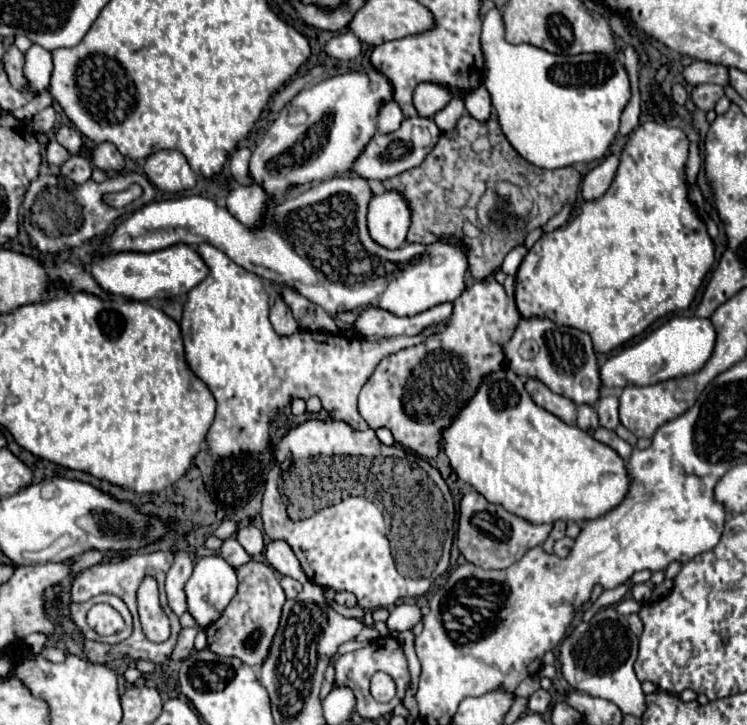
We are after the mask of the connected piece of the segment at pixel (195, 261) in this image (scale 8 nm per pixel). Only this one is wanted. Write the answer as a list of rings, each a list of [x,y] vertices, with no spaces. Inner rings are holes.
[[[175,244],[171,248],[151,254],[119,252],[109,254],[105,258],[95,258],[91,262],[91,276],[105,292],[139,302],[183,296],[189,290],[193,290],[207,276],[207,272],[209,270],[201,260],[201,256],[187,244]]]

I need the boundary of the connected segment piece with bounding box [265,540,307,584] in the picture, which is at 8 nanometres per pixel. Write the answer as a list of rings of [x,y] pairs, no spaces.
[[[283,540],[269,542],[265,556],[267,556],[269,564],[271,564],[277,572],[281,572],[283,576],[289,576],[289,578],[293,578],[293,580],[299,580],[301,584],[307,582],[307,576],[305,576],[305,572],[301,570],[301,564],[299,564],[299,560],[295,558],[295,554],[293,554],[293,550],[289,548],[287,542],[283,542]]]

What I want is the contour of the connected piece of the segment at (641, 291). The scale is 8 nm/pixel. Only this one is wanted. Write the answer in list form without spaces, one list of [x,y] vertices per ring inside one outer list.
[[[648,121],[641,126],[637,126],[633,130],[633,134],[629,136],[625,148],[623,148],[623,154],[621,154],[621,164],[619,164],[619,170],[615,174],[615,180],[613,184],[609,186],[609,190],[603,194],[603,198],[599,200],[591,200],[591,202],[583,202],[575,208],[571,220],[557,228],[555,232],[549,232],[549,234],[543,234],[535,246],[527,252],[517,276],[515,276],[515,302],[517,302],[517,310],[523,318],[549,318],[557,324],[563,324],[563,326],[571,326],[571,328],[577,328],[577,330],[583,330],[591,336],[593,340],[593,346],[597,352],[611,352],[615,350],[617,346],[625,344],[627,340],[631,340],[633,336],[639,336],[647,326],[651,326],[657,318],[669,314],[669,312],[677,312],[677,310],[683,310],[683,308],[689,308],[689,304],[693,302],[699,286],[703,284],[703,278],[705,274],[711,270],[713,262],[715,262],[715,250],[713,250],[713,240],[707,232],[707,226],[699,214],[699,210],[695,208],[695,204],[689,200],[689,186],[687,186],[687,180],[685,180],[685,162],[687,162],[687,150],[689,150],[689,140],[685,136],[683,130],[679,128],[669,128],[666,123],[658,123],[656,121]]]

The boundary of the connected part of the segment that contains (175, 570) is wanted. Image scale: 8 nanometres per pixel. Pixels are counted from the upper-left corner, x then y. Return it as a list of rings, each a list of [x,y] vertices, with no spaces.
[[[179,550],[175,554],[175,562],[171,566],[171,570],[167,572],[167,580],[165,580],[165,592],[167,592],[167,602],[169,608],[181,616],[187,610],[185,604],[185,594],[183,594],[183,586],[189,580],[193,572],[193,560],[189,558],[189,554],[185,550]]]

